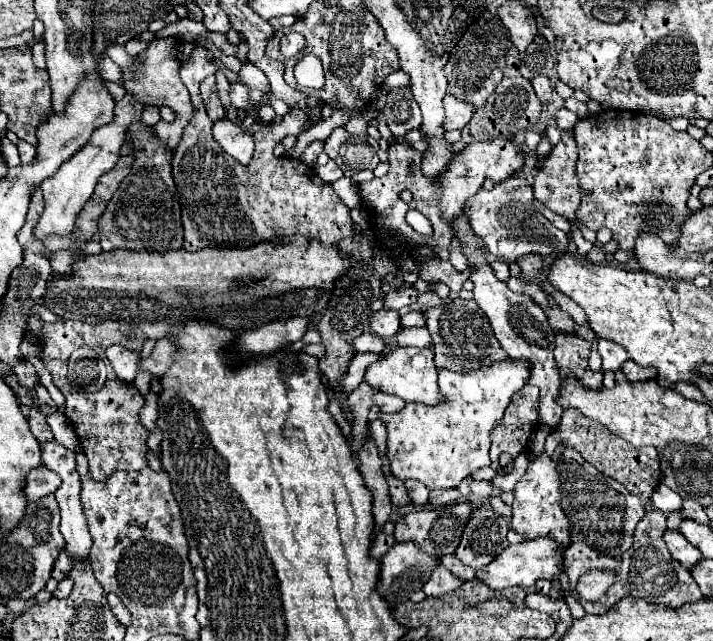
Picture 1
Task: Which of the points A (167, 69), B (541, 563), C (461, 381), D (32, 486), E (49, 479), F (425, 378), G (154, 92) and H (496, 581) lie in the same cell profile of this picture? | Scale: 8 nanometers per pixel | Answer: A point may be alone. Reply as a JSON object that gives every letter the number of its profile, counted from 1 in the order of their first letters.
{"A":1,"B":2,"C":3,"D":4,"E":4,"F":5,"G":1,"H":2}

